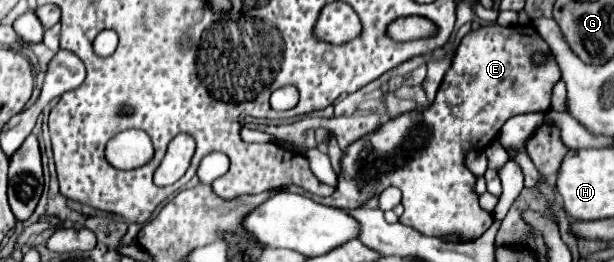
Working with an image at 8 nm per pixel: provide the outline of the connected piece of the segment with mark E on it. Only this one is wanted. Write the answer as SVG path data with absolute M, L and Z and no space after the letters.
M498 23L484 25L470 31L458 45L452 67L446 73L436 101L424 111L412 111L388 121L378 131L358 139L342 157L342 173L338 177L336 191L330 197L312 197L322 205L336 205L338 209L362 207L370 197L382 193L382 189L394 185L402 191L401 204L404 212L399 222L418 229L424 235L450 237L456 235L460 241L472 241L480 237L490 225L492 215L478 205L478 195L474 191L476 175L464 165L464 155L470 149L484 151L500 133L500 127L514 115L522 113L546 113L552 101L552 89L560 81L560 69L554 61L546 61L534 67L530 57L534 51L546 49L546 41L538 35L534 25L512 25L502 27Z

